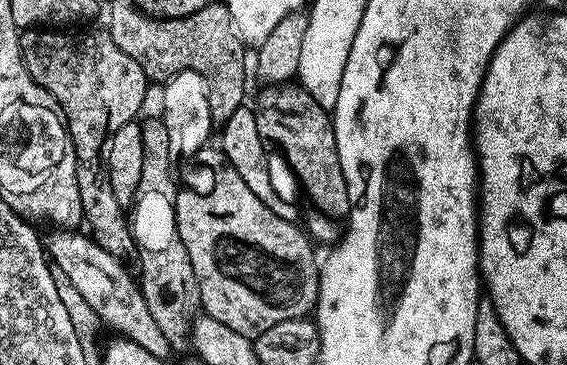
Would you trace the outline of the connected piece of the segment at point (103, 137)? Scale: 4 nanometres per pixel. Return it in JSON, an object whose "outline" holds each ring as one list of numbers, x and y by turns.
{"outline":[[26,29,20,34,20,53,28,73,52,97,56,97,66,127,72,137,72,146,76,153,76,185,80,185,80,201,85,222,92,238,110,254,123,261,139,254,138,243,134,240,134,231,127,212,116,201,112,193,112,181,106,168,106,149,110,138,124,125,135,122,139,118,138,110,145,101,148,80,144,69,128,57,124,50,116,45,109,30,102,31,46,31,50,29]]}

